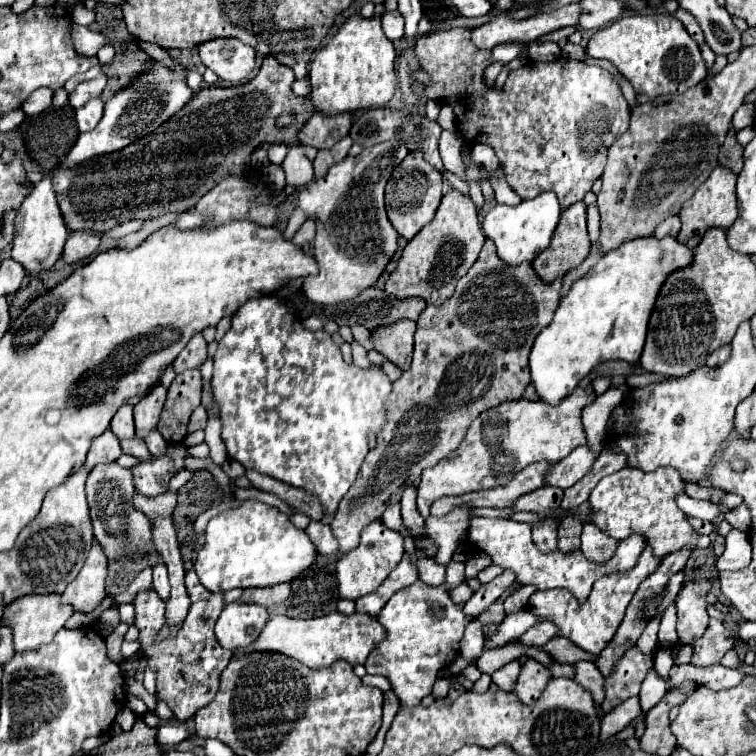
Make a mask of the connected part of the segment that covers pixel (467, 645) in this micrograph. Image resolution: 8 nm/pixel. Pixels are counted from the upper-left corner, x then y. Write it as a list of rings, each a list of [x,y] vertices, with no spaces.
[[[478,619],[470,621],[466,625],[464,639],[460,641],[460,655],[464,659],[476,659],[484,649],[484,635],[482,635],[482,623]]]

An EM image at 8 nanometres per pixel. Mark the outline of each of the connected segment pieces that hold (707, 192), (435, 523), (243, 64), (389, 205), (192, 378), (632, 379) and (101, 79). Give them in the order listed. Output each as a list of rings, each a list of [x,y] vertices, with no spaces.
[[[714,167],[714,171],[710,173],[710,177],[698,187],[698,191],[694,193],[694,197],[690,197],[690,201],[686,201],[678,213],[680,221],[682,221],[682,229],[678,233],[678,241],[682,241],[686,247],[694,249],[702,235],[706,233],[706,229],[710,227],[722,227],[726,229],[734,219],[738,219],[738,209],[736,209],[736,175],[730,169],[724,167]]]
[[[458,507],[450,511],[444,517],[430,517],[424,523],[424,537],[436,543],[436,557],[434,561],[440,565],[448,565],[452,561],[454,551],[464,539],[464,533],[468,529],[470,509]]]
[[[214,39],[198,47],[202,63],[220,79],[238,83],[254,71],[256,51],[234,39]]]
[[[412,151],[406,159],[392,171],[392,177],[386,185],[386,211],[388,219],[404,239],[414,237],[426,223],[432,221],[442,199],[442,173],[430,165],[422,151]]]
[[[198,369],[176,375],[158,421],[158,431],[168,443],[180,443],[186,437],[186,425],[192,411],[200,405],[202,377]]]
[[[642,373],[642,375],[630,375],[626,379],[626,383],[628,383],[630,389],[636,389],[636,387],[644,387],[648,383],[658,383],[658,381],[664,381],[664,379],[668,379],[668,377],[654,375],[654,373]]]
[[[100,73],[98,77],[90,79],[90,81],[82,81],[70,95],[68,95],[68,101],[72,107],[82,107],[88,99],[92,97],[98,97],[102,93],[102,89],[106,87],[106,73]]]

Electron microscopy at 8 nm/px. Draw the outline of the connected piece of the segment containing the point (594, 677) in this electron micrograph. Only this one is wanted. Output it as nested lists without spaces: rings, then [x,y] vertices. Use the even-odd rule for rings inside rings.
[[[578,661],[574,663],[574,681],[578,685],[582,685],[584,689],[588,689],[592,695],[594,695],[594,701],[600,705],[602,703],[602,681],[604,681],[604,675],[596,669],[596,665],[592,661]]]

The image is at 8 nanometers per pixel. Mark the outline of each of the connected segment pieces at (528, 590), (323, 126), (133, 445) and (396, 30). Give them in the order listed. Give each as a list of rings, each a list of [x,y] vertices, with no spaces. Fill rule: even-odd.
[[[526,585],[526,587],[522,587],[520,591],[516,591],[516,593],[508,595],[508,597],[506,597],[506,601],[504,601],[504,613],[506,613],[506,615],[512,615],[512,613],[516,613],[516,611],[524,609],[524,607],[526,607],[526,603],[528,603],[528,597],[530,597],[534,591],[536,591],[536,587]]]
[[[318,111],[302,127],[300,141],[316,149],[330,149],[348,135],[350,127],[352,127],[352,113],[324,115]]]
[[[132,437],[132,439],[120,439],[120,447],[122,447],[124,453],[134,455],[134,457],[138,457],[138,459],[150,457],[150,451],[146,449],[146,443],[144,443],[142,439],[138,439],[138,437]]]
[[[386,11],[382,13],[382,29],[384,35],[394,43],[404,37],[404,19],[398,11]]]

